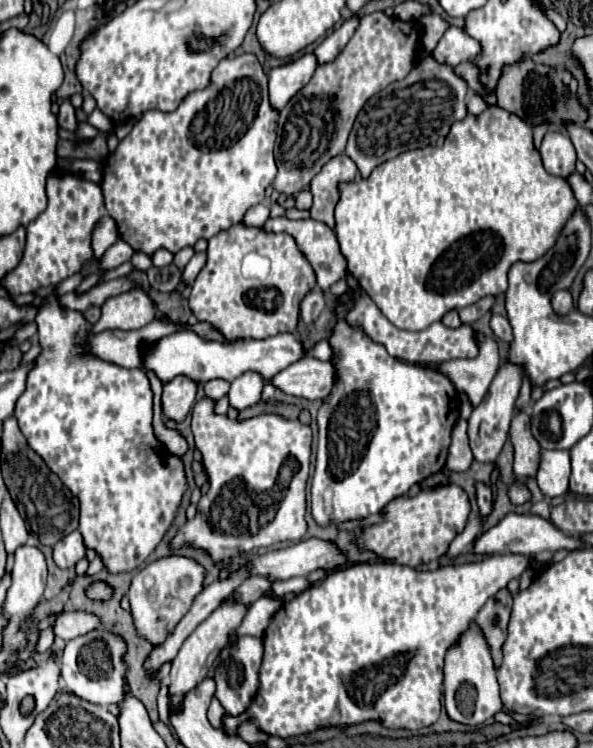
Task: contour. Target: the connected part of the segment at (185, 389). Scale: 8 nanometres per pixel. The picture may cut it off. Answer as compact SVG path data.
M176 376L170 382L166 382L162 394L164 416L182 422L190 412L190 408L194 406L196 390L198 390L198 382L190 380L188 376Z

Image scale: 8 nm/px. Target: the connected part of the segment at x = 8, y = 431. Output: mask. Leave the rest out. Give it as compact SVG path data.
M14 416L4 420L2 474L4 474L6 486L12 494L12 500L18 504L20 510L24 510L28 528L40 540L40 544L54 546L62 536L66 536L78 528L78 500L60 482L60 478L56 474L52 474L52 470L44 464L44 460L28 446Z

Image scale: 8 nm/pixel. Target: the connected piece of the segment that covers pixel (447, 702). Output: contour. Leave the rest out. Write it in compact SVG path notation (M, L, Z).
M470 622L468 630L462 632L460 638L446 652L444 706L448 716L462 724L482 724L484 720L492 718L498 710L502 710L492 652L482 628L476 622Z

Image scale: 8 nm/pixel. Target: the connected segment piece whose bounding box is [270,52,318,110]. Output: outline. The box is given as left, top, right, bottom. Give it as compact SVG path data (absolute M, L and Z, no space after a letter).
M310 52L310 54L300 56L294 62L272 68L272 72L270 72L270 102L274 104L274 108L282 110L286 106L286 102L290 100L290 96L294 96L294 92L298 92L302 88L302 84L306 84L306 80L310 80L316 66L318 66L318 60Z

